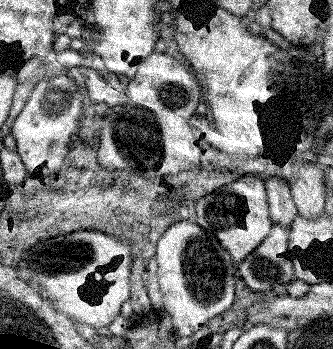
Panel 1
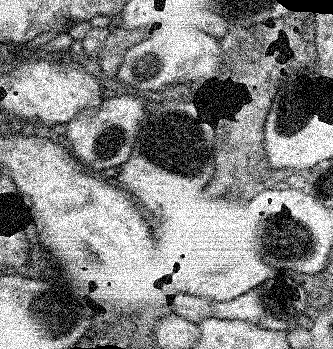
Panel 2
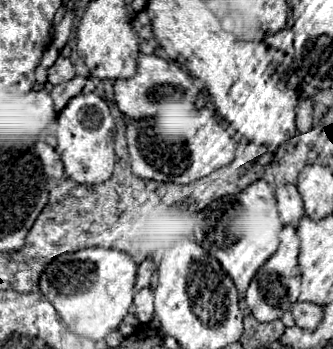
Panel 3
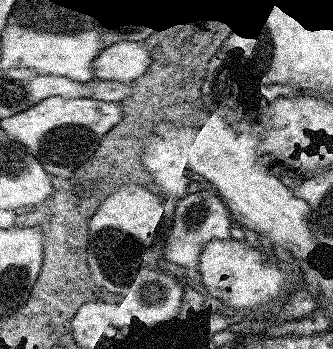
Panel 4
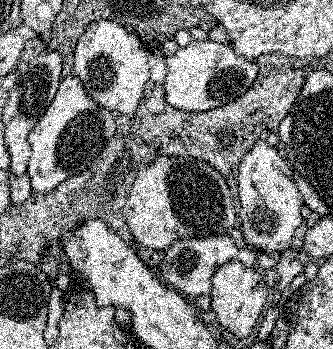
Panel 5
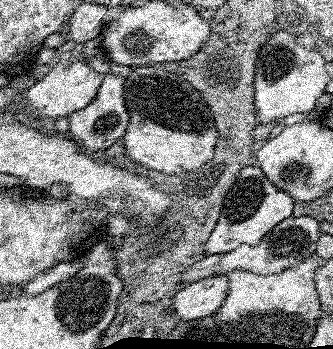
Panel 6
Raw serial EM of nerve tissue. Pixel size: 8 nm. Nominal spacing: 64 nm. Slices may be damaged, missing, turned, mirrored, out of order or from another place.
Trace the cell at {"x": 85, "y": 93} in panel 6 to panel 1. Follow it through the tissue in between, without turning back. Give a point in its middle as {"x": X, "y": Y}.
{"x": 118, "y": 30}

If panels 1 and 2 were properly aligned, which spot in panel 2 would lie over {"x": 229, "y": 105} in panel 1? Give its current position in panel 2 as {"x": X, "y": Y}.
{"x": 99, "y": 200}

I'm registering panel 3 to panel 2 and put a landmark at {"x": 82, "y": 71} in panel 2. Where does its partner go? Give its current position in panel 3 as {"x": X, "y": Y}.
{"x": 85, "y": 59}

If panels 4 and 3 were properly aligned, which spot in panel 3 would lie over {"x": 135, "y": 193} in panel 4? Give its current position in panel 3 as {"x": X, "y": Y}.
{"x": 225, "y": 143}

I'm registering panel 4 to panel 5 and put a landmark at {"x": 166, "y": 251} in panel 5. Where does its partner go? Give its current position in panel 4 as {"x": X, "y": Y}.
{"x": 188, "y": 194}

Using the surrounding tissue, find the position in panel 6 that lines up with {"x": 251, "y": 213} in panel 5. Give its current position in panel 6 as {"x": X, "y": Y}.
{"x": 144, "y": 52}

